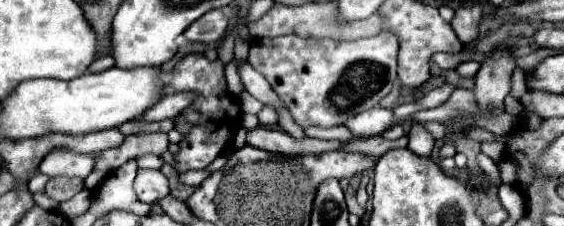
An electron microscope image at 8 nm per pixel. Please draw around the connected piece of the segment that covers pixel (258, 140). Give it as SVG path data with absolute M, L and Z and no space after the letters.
M257 127L249 131L247 143L251 147L259 147L263 151L271 151L279 155L325 153L325 151L335 151L341 147L341 141L321 141L321 139L309 139L309 137L303 137L301 141L297 141L281 129L267 129L267 127Z

